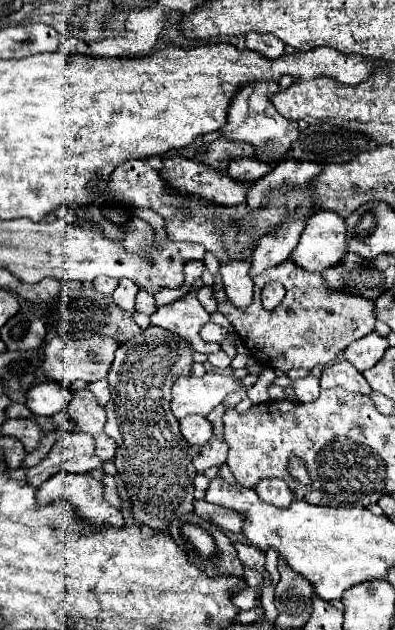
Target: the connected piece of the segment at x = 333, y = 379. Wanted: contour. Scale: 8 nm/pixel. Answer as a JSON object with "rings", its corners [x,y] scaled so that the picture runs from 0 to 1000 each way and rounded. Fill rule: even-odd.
{"rings":[[[861,571],[851,578],[835,578],[820,584],[820,594],[810,597],[810,613],[815,616],[846,616],[861,613],[886,622],[916,622],[932,625],[942,616],[922,603],[916,590],[906,590],[881,571]]]}

